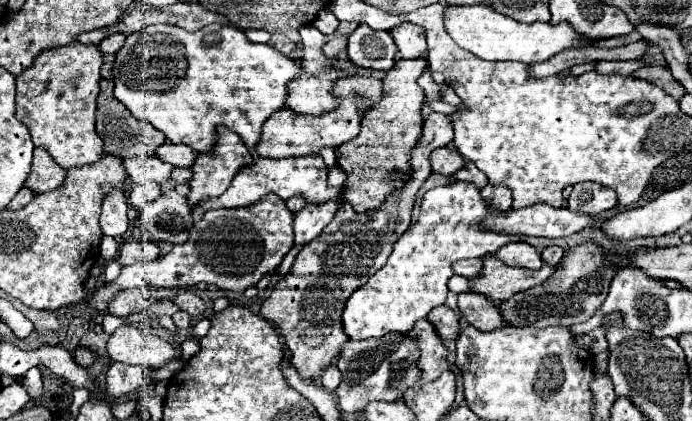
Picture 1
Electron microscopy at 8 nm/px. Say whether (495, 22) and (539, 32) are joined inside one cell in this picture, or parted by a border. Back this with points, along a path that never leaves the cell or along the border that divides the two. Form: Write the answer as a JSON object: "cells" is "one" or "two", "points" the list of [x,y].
{"cells":"one","points":[[517,31]]}

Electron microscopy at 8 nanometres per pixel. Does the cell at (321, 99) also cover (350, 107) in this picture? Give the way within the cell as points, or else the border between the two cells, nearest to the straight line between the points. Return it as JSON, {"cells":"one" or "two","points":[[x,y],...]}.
{"cells":"two","points":[[285,106],[293,110],[294,114],[324,115],[329,111],[336,110],[339,106],[339,100],[332,94],[333,83],[342,74]]}

